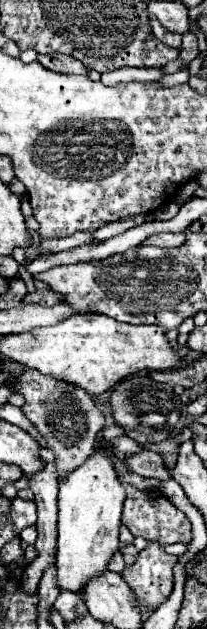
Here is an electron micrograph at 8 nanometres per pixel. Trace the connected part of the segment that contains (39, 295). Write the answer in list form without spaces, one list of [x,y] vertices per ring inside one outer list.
[[[37,290],[33,294],[25,294],[23,298],[25,304],[43,304],[43,306],[55,306],[59,302],[59,296],[55,296],[55,292],[47,290]]]

